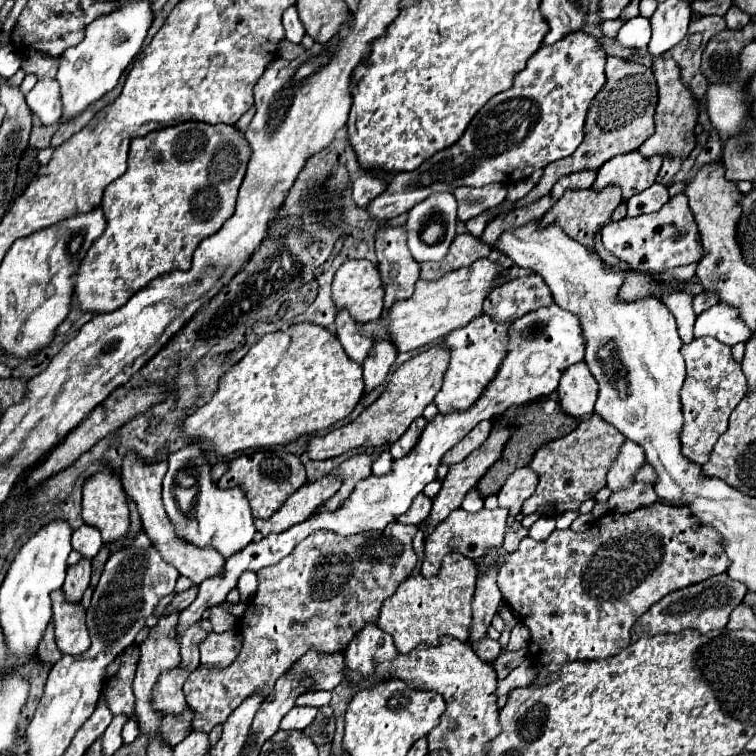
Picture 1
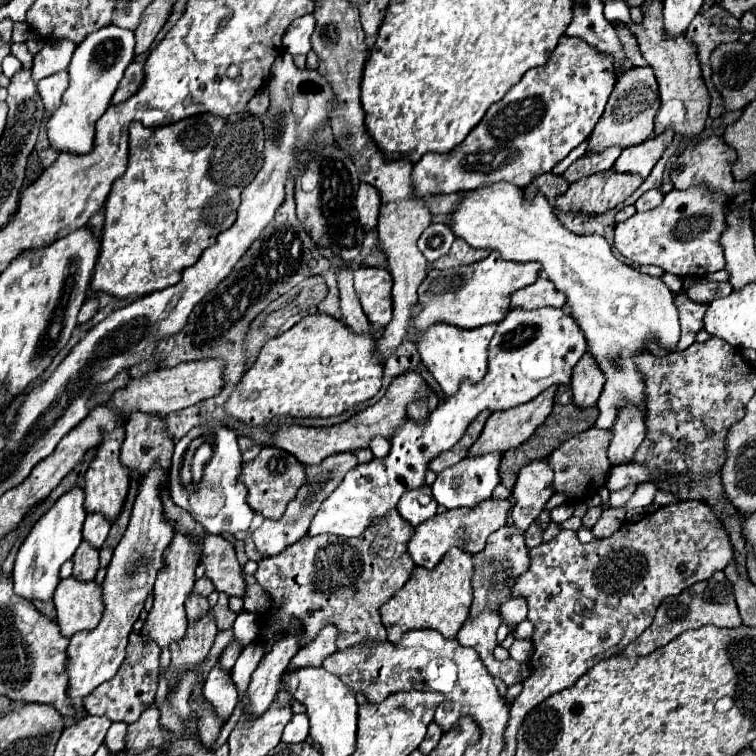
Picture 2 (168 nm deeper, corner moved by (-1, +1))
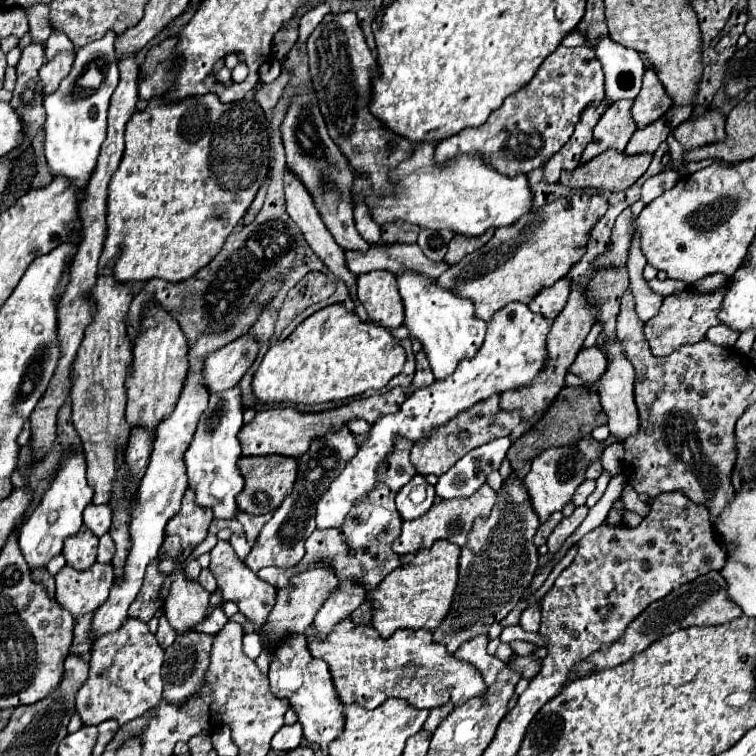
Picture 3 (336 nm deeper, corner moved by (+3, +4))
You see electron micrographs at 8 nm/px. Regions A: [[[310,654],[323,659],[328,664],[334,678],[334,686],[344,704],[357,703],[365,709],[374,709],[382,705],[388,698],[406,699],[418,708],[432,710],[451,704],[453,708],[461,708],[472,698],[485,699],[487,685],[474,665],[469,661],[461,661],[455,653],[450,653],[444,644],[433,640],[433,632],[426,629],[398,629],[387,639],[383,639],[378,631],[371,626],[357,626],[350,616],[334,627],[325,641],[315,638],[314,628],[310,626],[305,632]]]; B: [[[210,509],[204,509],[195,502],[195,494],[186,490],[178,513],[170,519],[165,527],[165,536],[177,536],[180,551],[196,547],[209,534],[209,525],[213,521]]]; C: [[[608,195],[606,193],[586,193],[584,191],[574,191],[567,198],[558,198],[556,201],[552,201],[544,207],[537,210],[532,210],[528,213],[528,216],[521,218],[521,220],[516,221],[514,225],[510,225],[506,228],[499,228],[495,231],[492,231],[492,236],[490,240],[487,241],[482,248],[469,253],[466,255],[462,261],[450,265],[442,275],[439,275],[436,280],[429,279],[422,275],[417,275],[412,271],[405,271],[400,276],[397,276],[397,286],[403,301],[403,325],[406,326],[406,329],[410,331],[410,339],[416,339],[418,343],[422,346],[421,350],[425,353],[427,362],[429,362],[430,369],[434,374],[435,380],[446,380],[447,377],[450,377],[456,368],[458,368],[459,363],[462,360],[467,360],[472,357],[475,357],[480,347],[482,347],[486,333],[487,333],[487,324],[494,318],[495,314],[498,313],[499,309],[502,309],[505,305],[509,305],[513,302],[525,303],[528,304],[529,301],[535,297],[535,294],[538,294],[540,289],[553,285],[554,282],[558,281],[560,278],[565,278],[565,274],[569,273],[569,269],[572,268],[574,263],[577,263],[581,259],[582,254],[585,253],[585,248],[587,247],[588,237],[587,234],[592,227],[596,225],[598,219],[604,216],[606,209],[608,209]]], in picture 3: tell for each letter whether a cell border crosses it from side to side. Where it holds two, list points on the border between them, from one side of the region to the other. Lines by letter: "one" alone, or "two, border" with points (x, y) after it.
A: one
B: one
C: two, border (435, 280), (436, 284), (457, 296), (467, 298), (473, 305), (473, 315), (487, 323)

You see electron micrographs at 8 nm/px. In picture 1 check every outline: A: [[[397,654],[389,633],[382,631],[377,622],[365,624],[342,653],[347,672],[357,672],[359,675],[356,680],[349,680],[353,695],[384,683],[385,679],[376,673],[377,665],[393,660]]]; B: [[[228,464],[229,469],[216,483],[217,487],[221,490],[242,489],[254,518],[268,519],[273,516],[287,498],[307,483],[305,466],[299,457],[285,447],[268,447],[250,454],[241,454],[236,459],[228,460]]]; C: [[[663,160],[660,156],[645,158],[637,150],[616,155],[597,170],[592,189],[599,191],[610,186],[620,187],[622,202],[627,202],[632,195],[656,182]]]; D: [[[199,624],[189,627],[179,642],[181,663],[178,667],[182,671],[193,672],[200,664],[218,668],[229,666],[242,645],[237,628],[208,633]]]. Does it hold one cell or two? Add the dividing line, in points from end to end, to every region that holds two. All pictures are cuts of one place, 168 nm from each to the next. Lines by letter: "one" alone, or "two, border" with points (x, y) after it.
A: one
B: one
C: one
D: two, border (207, 632), (197, 645), (200, 663)

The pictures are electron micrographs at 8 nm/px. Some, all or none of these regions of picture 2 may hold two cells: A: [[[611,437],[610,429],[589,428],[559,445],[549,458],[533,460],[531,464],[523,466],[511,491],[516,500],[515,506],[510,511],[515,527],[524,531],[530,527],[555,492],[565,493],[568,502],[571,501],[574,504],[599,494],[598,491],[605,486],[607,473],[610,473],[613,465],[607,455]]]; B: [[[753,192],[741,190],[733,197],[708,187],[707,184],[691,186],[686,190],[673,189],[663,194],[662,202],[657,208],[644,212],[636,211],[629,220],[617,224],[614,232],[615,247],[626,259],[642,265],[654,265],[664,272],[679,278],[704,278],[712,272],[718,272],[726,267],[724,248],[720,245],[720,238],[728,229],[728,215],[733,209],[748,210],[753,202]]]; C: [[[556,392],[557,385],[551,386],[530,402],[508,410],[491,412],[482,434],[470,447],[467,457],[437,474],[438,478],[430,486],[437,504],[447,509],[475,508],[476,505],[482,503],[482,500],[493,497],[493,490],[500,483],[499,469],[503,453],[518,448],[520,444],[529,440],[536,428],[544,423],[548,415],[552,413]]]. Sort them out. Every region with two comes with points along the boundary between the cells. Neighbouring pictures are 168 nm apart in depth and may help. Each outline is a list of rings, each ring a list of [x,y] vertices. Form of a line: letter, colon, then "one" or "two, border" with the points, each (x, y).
A: two, border (547, 458), (553, 473), (551, 486), (555, 491)
B: one
C: two, border (502, 453), (494, 451), (467, 457)

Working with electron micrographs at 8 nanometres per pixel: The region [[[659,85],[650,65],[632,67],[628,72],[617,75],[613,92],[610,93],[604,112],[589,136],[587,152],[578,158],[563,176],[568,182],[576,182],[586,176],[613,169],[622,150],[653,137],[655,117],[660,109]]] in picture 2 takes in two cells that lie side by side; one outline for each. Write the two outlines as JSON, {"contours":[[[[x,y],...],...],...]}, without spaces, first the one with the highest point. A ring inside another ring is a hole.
{"contours":[[[[650,65],[632,67],[628,72],[620,73],[604,112],[589,136],[587,151],[602,152],[611,147],[629,148],[653,137],[655,117],[661,103],[659,85]]],[[[611,147],[605,148],[602,152],[587,151],[566,169],[563,176],[568,182],[576,182],[586,176],[591,176],[591,174],[613,169],[622,150],[623,148]]]]}

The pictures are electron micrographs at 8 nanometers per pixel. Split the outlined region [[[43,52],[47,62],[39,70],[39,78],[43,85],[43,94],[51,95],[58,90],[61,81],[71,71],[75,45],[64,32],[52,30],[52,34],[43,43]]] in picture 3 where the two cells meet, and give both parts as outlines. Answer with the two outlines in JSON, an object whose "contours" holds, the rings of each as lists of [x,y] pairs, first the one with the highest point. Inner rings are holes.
{"contours":[[[[52,30],[46,42],[43,43],[43,52],[47,61],[51,61],[58,55],[58,53],[66,51],[75,51],[75,45],[64,32]]],[[[75,51],[58,53],[53,60],[47,61],[39,70],[39,78],[43,85],[43,94],[51,95],[58,90],[62,80],[71,71],[75,59]]]]}

